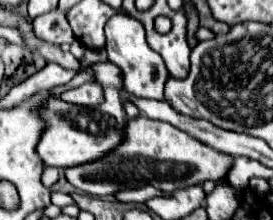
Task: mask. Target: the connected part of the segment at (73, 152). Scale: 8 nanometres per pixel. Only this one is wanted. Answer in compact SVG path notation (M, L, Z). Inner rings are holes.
M97 62L91 68L97 80L101 80L101 86L105 90L105 104L97 108L77 108L57 98L49 100L47 108L43 110L43 116L47 116L49 126L43 132L43 138L37 146L37 152L47 166L71 168L77 164L89 164L89 162L101 160L103 156L107 156L111 150L115 150L123 142L127 114L121 104L121 98L117 96L117 88L123 88L121 72L117 72L117 66L111 62Z

